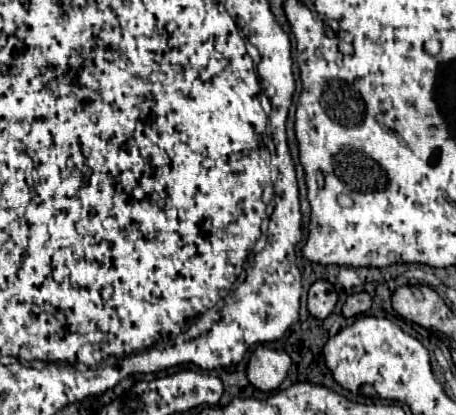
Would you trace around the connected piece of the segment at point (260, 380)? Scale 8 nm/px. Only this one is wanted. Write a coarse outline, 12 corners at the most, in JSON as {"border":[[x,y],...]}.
{"border":[[255,348],[247,378],[255,388],[279,388],[291,358],[285,350]]}

